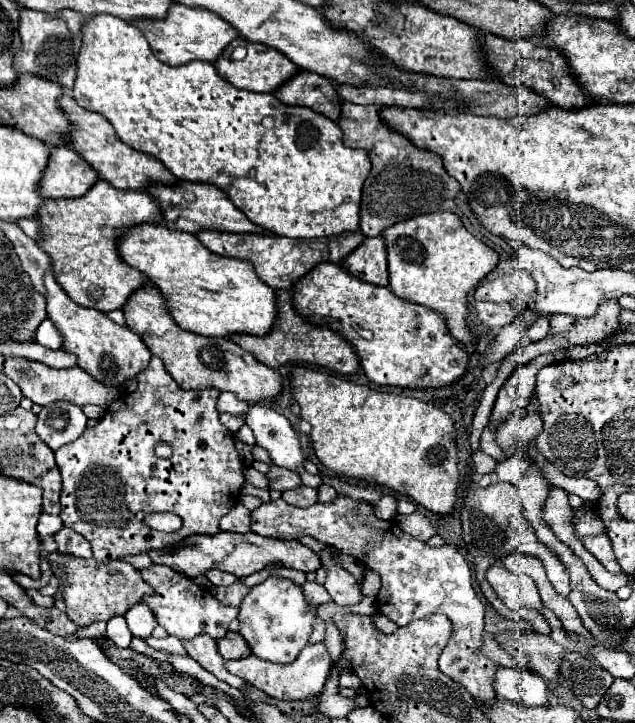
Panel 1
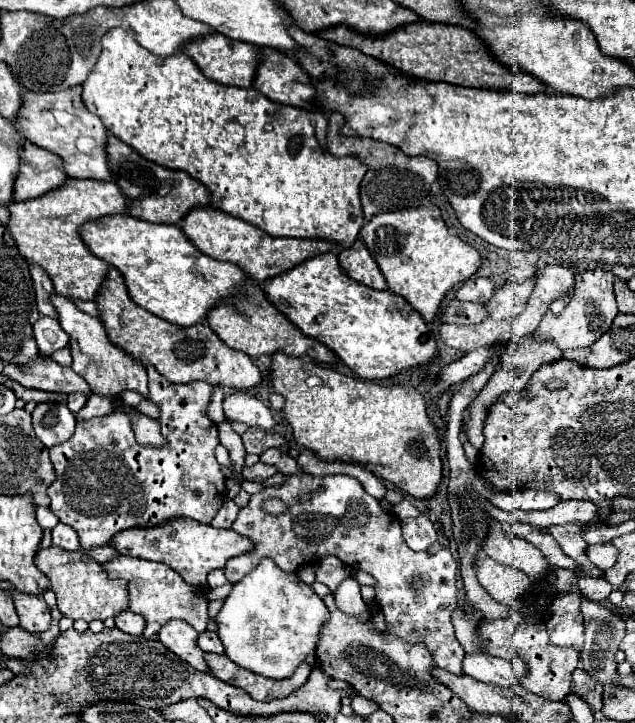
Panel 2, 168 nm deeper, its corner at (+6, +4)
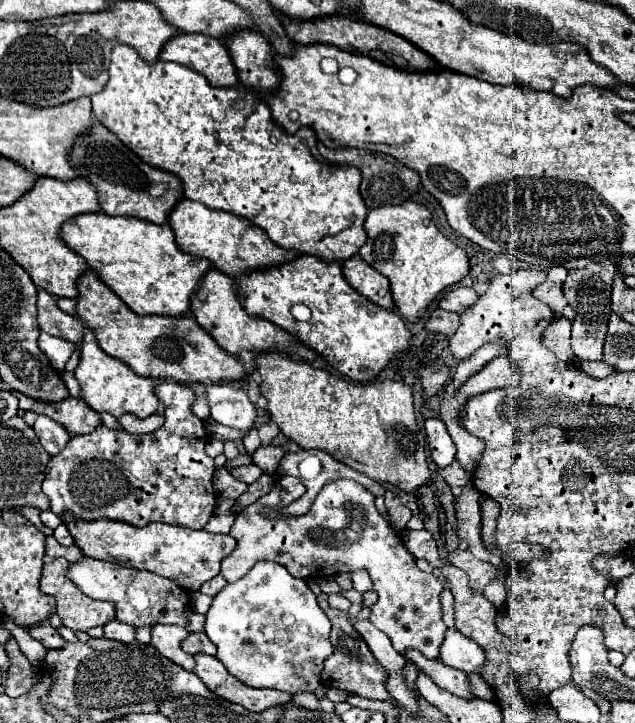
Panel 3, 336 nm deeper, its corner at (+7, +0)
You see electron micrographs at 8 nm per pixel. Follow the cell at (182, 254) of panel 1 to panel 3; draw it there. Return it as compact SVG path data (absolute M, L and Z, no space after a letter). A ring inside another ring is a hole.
M85 213L69 219L61 229L61 239L95 269L103 283L109 283L113 291L125 301L137 315L167 315L183 317L191 311L191 297L197 293L197 285L211 269L209 259L183 253L175 243L175 233L169 225L153 225L135 217L109 217L105 213Z

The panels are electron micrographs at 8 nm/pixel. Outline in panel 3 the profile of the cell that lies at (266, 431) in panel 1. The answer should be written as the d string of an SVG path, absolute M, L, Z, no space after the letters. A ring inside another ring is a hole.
M215 383L207 387L211 417L227 427L247 431L257 421L257 409L249 401L243 389L235 389L227 383Z

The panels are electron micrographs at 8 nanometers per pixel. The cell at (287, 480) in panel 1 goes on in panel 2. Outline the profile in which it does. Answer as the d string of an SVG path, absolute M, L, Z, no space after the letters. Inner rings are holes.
M258 461L256 465L252 465L252 467L244 467L244 469L242 469L242 477L244 477L246 481L254 481L254 483L262 483L264 479L272 477L274 473L278 473L276 467L266 465L266 463L260 463L260 461Z

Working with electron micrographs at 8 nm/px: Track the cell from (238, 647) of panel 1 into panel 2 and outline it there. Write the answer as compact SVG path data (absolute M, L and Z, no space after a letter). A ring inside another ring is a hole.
M204 631L200 633L198 637L198 647L202 651L210 651L210 653L224 653L224 645L220 641L220 637L216 633L210 633L210 631Z

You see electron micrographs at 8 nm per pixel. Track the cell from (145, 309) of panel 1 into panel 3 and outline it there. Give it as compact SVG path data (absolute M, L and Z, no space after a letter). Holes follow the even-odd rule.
M89 269L79 279L77 315L97 335L99 347L125 363L139 377L171 379L175 383L221 383L237 381L245 375L243 365L223 351L215 339L195 321L195 317L161 317L135 315L101 279Z

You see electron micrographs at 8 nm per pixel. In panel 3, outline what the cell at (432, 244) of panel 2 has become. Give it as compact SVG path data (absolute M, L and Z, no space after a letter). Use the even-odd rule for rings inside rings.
M407 201L397 207L371 209L365 219L367 243L359 249L363 261L383 273L391 283L397 311L409 323L417 323L421 311L445 289L469 273L467 253L449 241L433 223L427 207Z

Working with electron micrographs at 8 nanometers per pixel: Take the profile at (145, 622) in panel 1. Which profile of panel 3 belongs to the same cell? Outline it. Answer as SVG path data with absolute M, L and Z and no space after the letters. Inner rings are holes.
M117 619L107 623L103 629L105 629L107 639L115 639L115 641L123 641L123 643L133 643L135 641L135 629L127 623L119 623Z

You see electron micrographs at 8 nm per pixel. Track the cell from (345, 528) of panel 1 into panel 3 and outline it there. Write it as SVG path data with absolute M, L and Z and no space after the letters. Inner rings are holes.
M283 475L267 495L239 511L231 527L231 537L237 539L237 547L223 559L221 575L233 583L259 561L275 561L301 579L323 579L365 569L379 593L371 609L371 623L389 635L397 653L417 649L427 659L439 659L439 649L447 631L441 619L439 599L445 589L445 579L417 567L413 553L407 551L399 533L379 515L375 497L357 481L339 479L327 483L315 497L311 509L301 517L265 519L261 515L263 507L285 507L303 497L303 493L305 485L301 479Z

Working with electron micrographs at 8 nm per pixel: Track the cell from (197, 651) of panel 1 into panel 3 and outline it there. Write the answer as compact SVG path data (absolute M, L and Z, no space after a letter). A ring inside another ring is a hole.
M153 625L151 627L151 645L157 647L157 651L161 655L165 655L167 659L173 659L173 663L185 667L187 671L193 671L195 659L193 655L185 653L181 649L181 641L187 639L189 631L185 627L177 627L177 625Z

